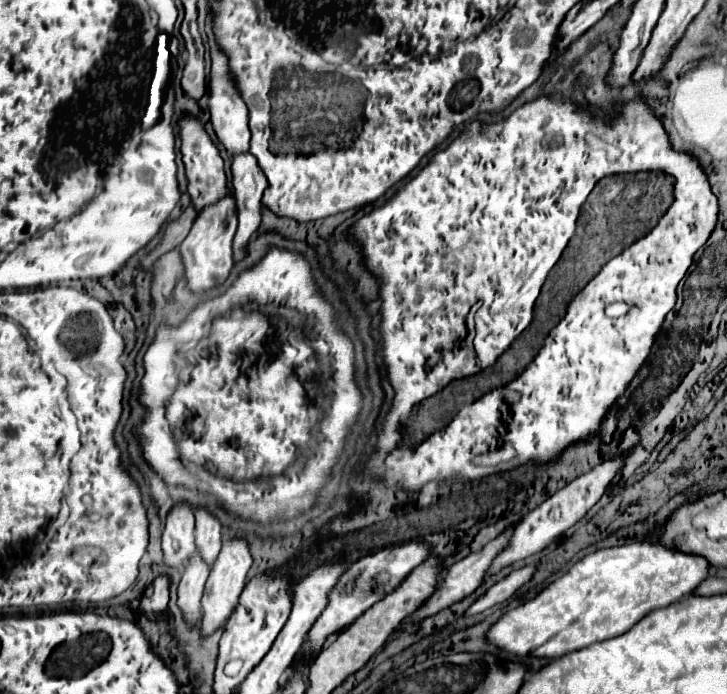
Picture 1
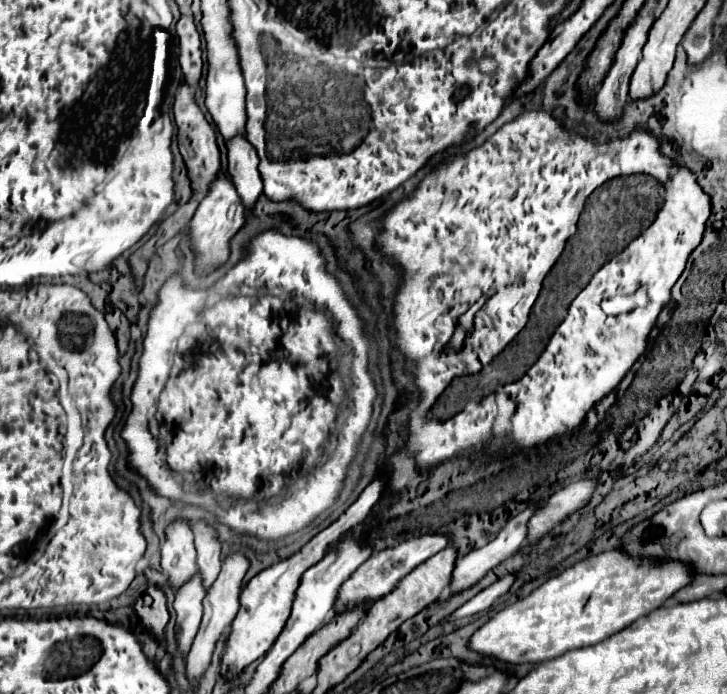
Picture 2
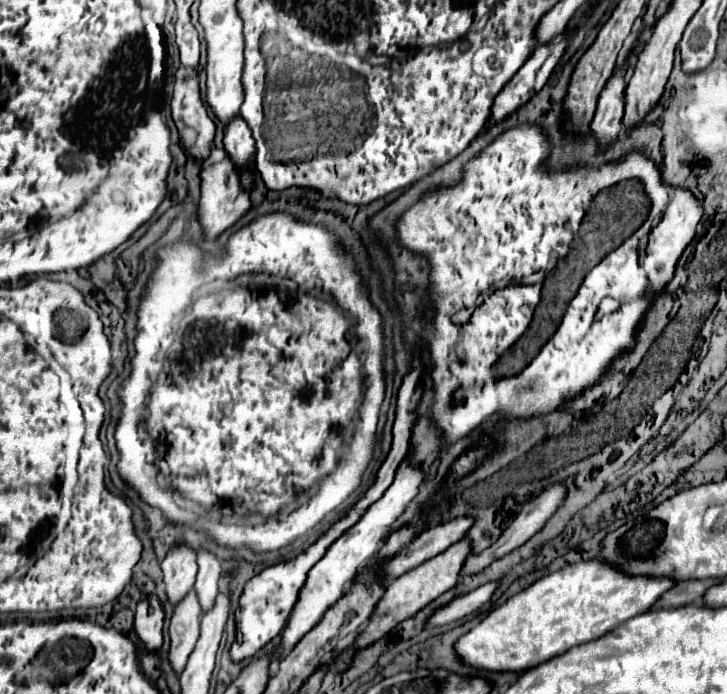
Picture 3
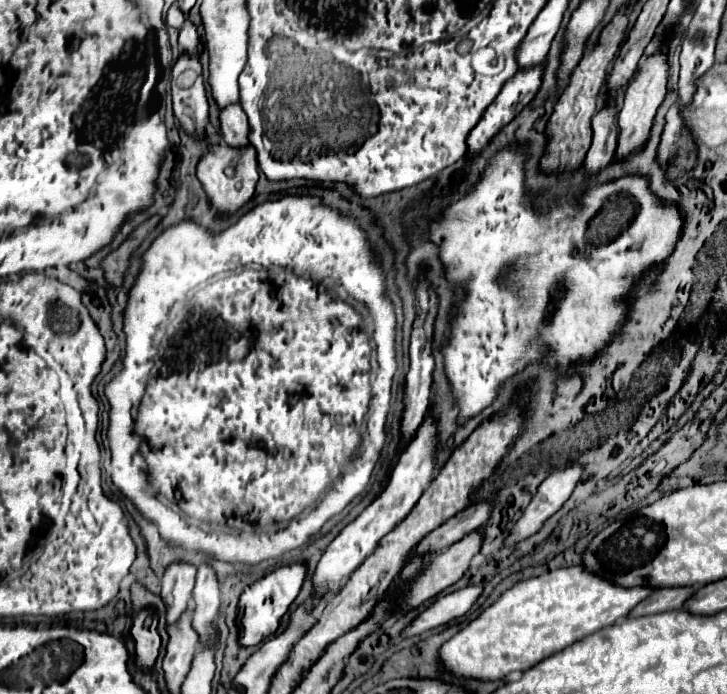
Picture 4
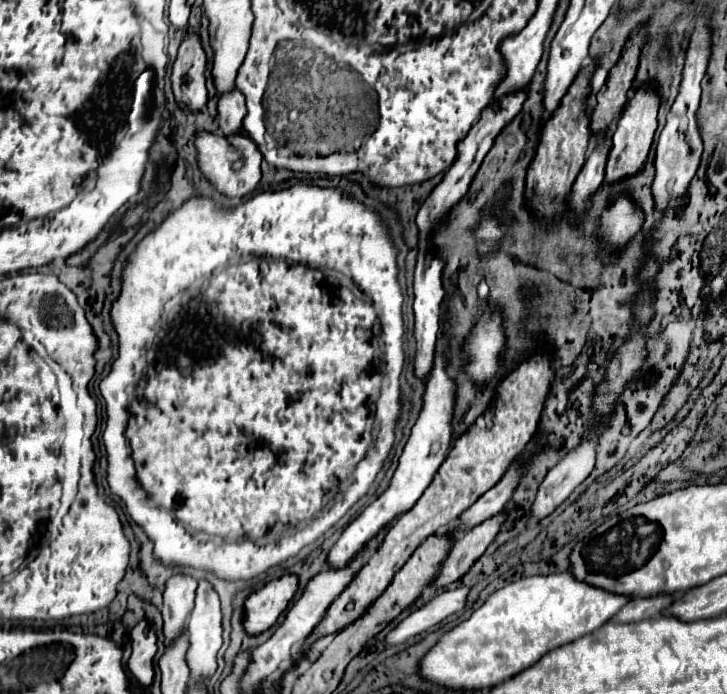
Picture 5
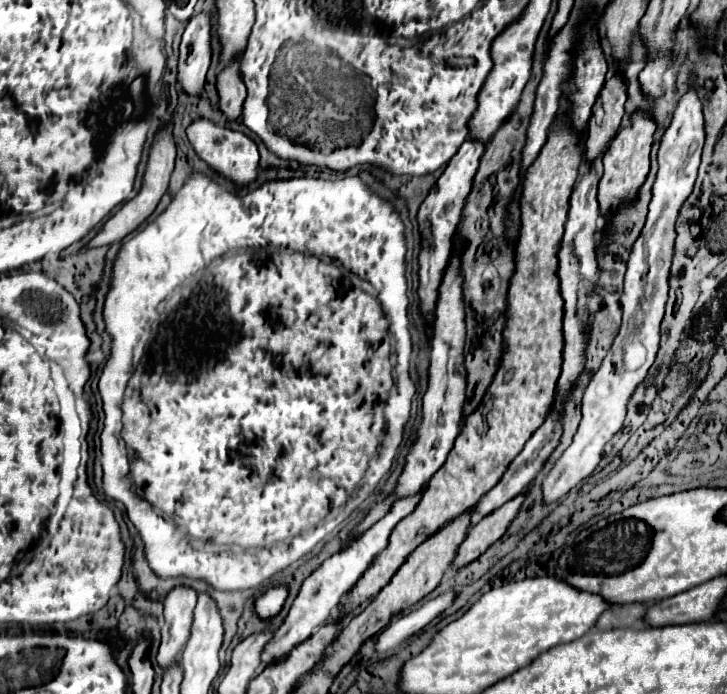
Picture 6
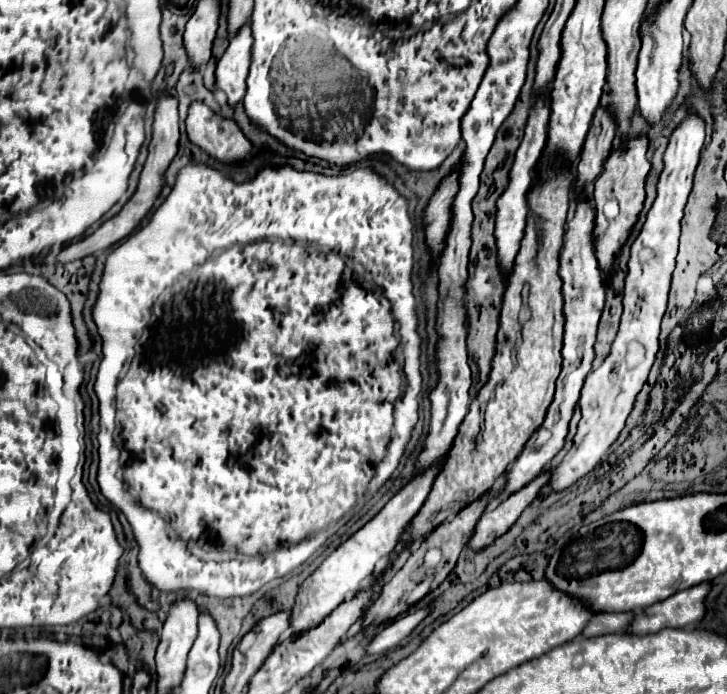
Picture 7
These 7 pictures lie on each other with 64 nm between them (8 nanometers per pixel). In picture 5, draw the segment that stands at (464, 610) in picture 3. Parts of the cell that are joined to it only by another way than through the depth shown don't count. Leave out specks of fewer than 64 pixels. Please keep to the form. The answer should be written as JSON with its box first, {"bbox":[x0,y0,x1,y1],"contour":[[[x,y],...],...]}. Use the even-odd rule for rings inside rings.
{"bbox":[386,586,470,644],"contour":[[[462,586],[462,588],[448,590],[448,592],[442,592],[442,594],[434,596],[420,610],[412,612],[408,618],[404,618],[404,622],[400,622],[386,636],[386,642],[388,644],[402,644],[404,640],[408,640],[412,636],[418,636],[418,634],[426,632],[428,628],[440,624],[444,618],[464,610],[464,606],[468,602],[468,594],[470,594],[470,588]]]}

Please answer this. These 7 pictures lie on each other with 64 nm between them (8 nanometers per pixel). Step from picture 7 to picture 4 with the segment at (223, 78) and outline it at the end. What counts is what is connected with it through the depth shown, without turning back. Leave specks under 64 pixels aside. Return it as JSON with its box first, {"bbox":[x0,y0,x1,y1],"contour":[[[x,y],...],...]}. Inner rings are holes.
{"bbox":[220,104,250,148],"contour":[[[240,104],[228,106],[220,112],[220,124],[222,124],[222,138],[232,148],[244,148],[244,144],[250,144],[250,126],[248,120],[240,108]]]}

